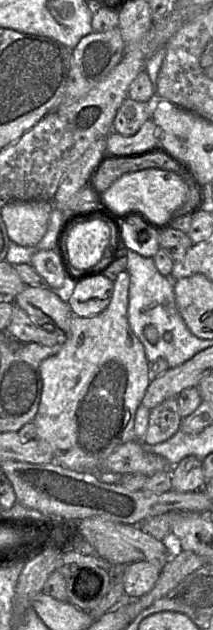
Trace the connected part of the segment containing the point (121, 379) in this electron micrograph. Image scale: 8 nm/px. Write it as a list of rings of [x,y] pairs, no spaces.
[[[120,272],[114,281],[112,299],[108,307],[89,318],[73,315],[69,332],[62,339],[59,352],[40,363],[42,392],[32,422],[36,427],[36,438],[50,444],[53,464],[76,472],[97,473],[100,464],[118,446],[134,440],[135,414],[150,382],[150,363],[146,359],[142,343],[129,326],[129,286],[129,273]]]

